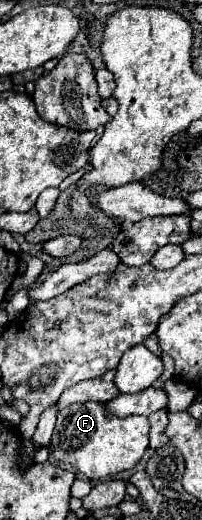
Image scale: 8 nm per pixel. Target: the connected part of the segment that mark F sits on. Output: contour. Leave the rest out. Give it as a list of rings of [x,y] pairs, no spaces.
[[[98,401],[72,403],[58,411],[52,435],[54,457],[58,461],[70,463],[78,473],[86,475],[88,479],[94,481],[108,479],[116,473],[132,469],[140,461],[140,457],[148,449],[148,431],[150,431],[148,417],[136,415],[122,419],[112,415],[110,411],[106,413],[104,405]]]

